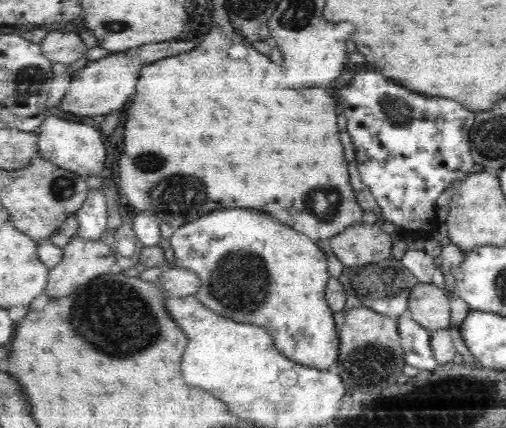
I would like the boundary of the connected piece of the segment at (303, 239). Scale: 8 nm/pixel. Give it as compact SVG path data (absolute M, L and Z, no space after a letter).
M230 208L230 210L210 212L205 216L187 222L185 225L178 227L169 240L175 254L174 266L194 271L198 275L199 288L198 294L195 297L204 306L207 306L216 314L237 323L250 323L265 328L270 333L270 336L273 337L276 349L298 364L317 368L318 370L326 370L330 368L331 364L337 362L339 338L338 333L336 333L336 324L334 323L334 312L325 299L326 285L331 277L328 272L328 258L326 257L326 253L311 238L308 238L304 233L290 228L286 224L282 224L282 222L278 222L278 220L274 220L274 218L270 218L270 216L266 216L266 214L260 214L260 212L254 212L254 210Z

